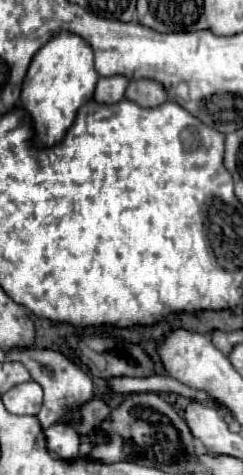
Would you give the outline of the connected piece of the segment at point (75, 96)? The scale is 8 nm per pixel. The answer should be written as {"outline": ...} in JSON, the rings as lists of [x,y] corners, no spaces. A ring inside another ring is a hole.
{"outline":[[[60,31],[38,49],[28,67],[20,101],[34,121],[36,143],[40,147],[50,147],[64,139],[78,107],[82,107],[82,103],[94,95],[96,81],[98,73],[94,69],[94,51],[80,35]]]}

